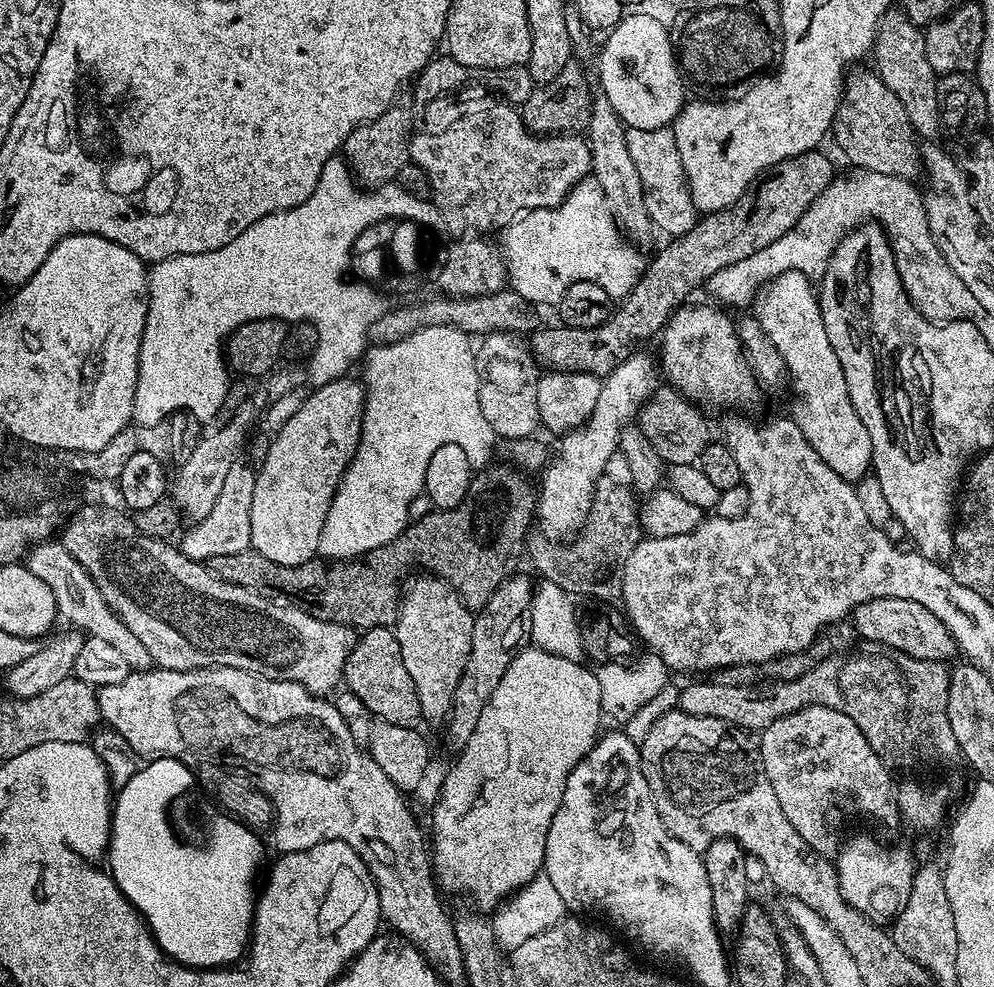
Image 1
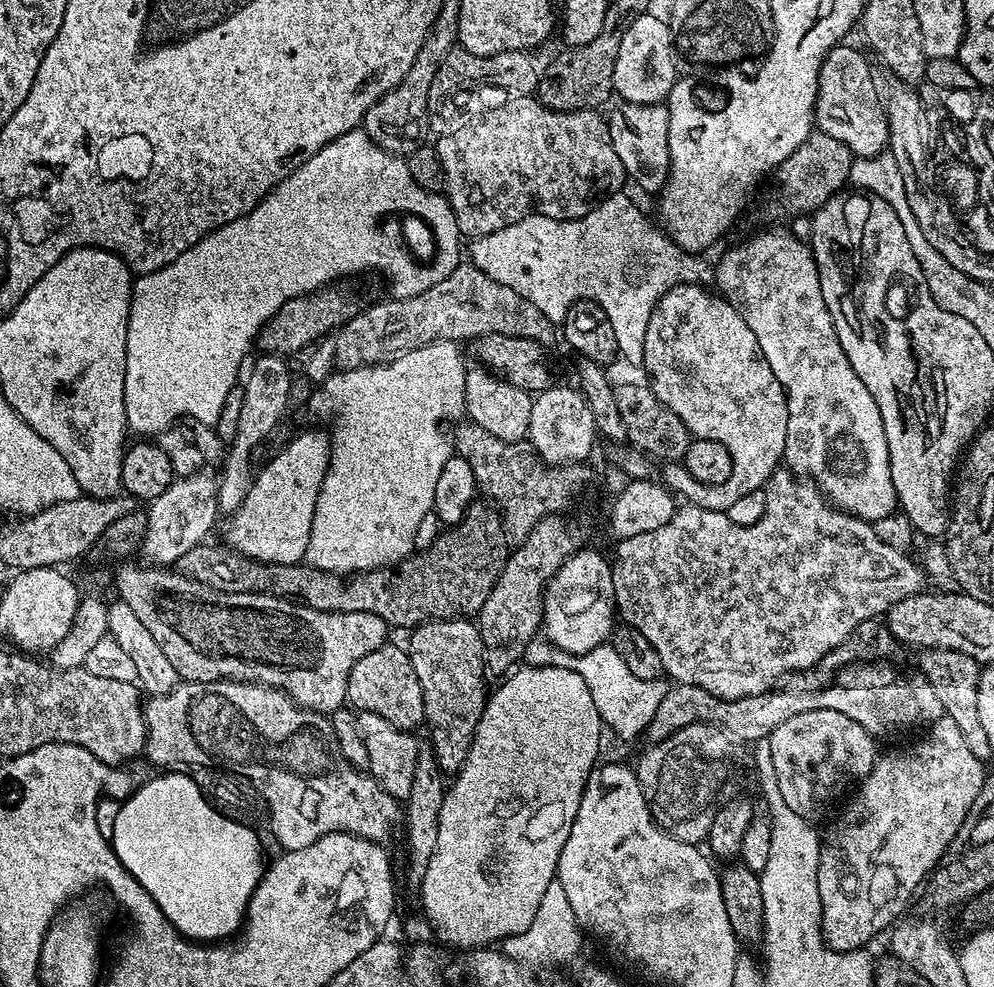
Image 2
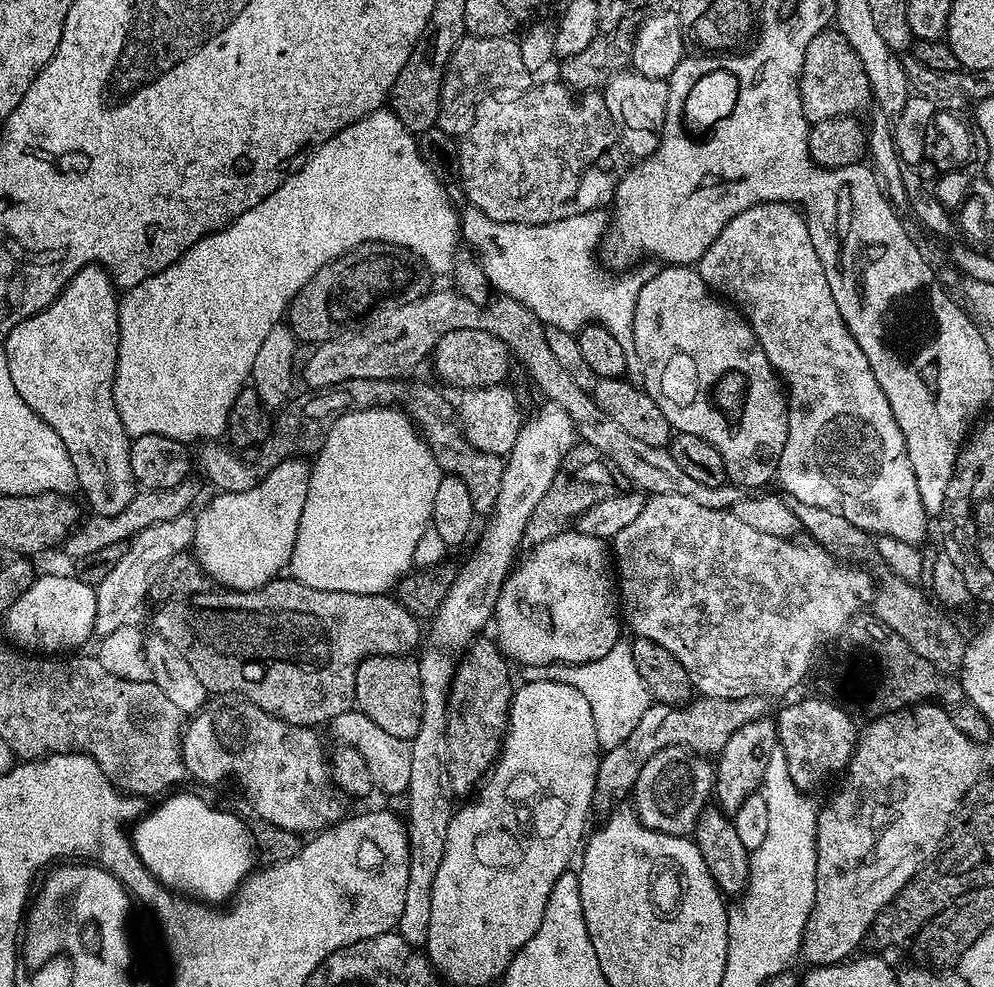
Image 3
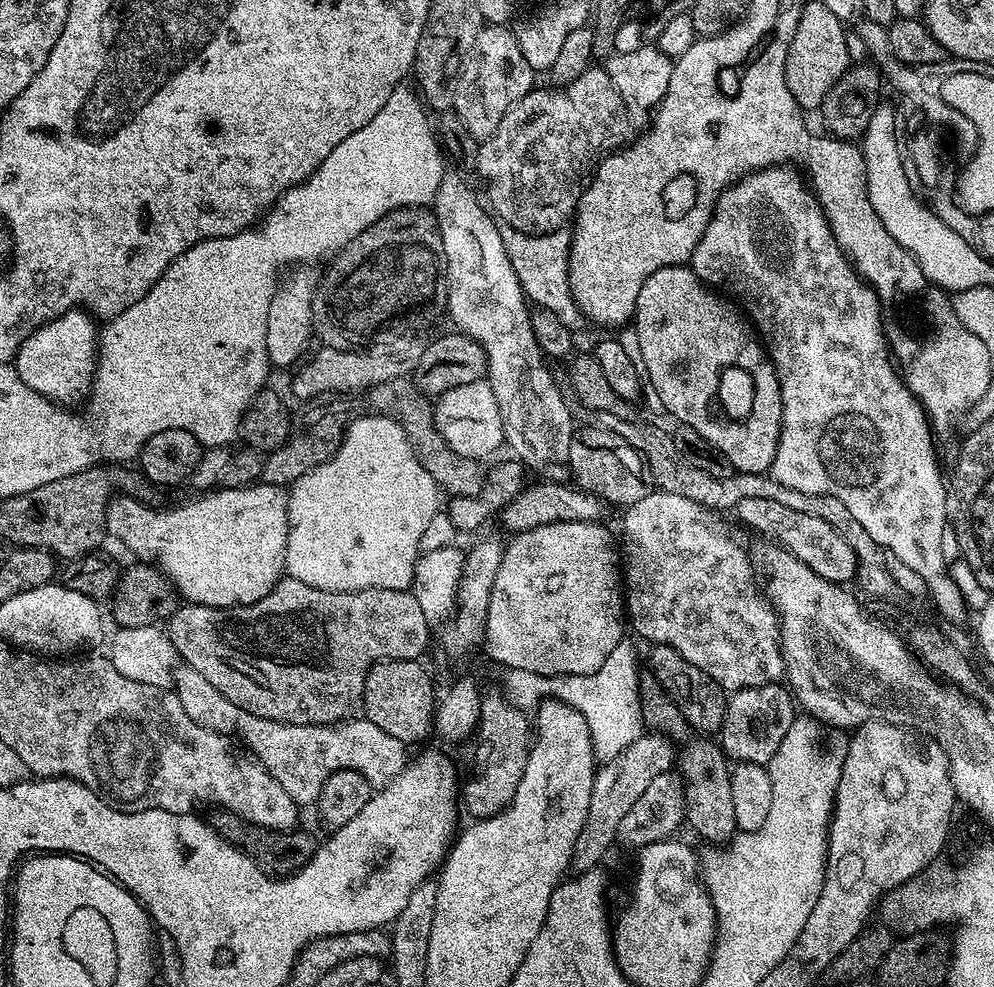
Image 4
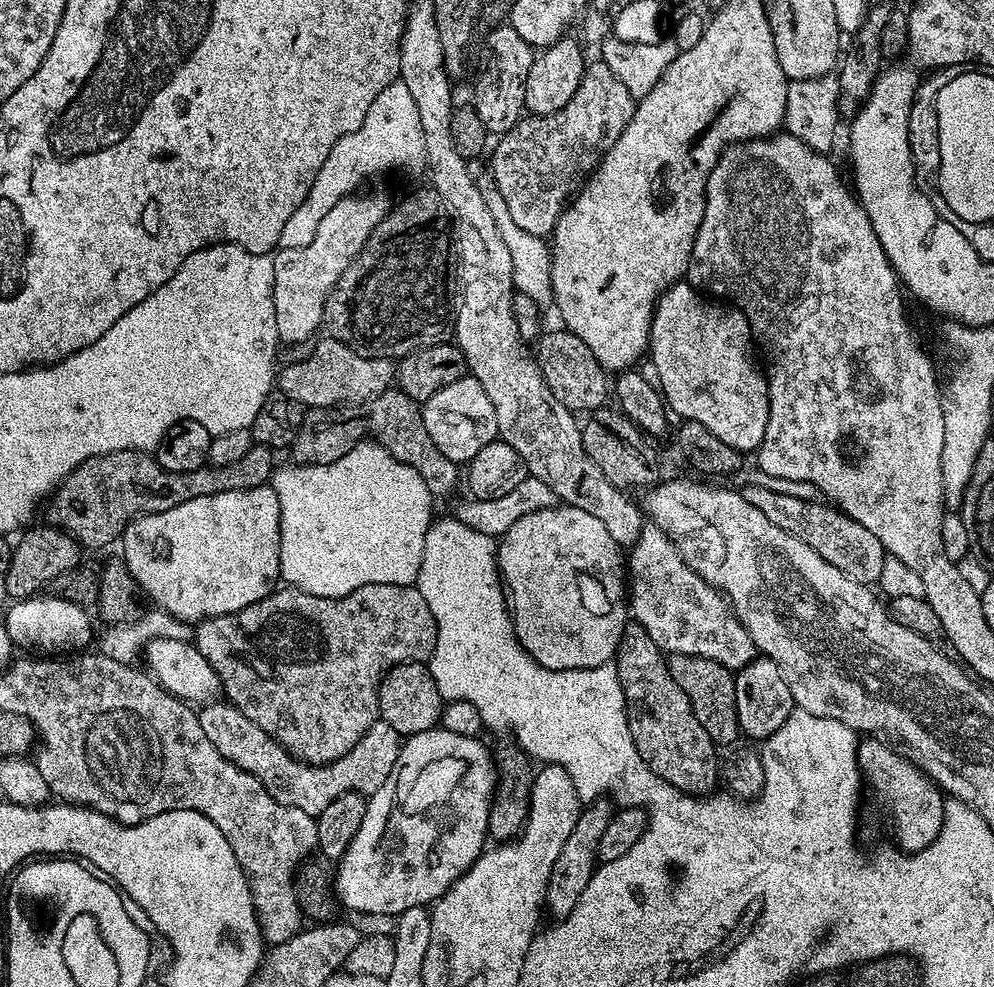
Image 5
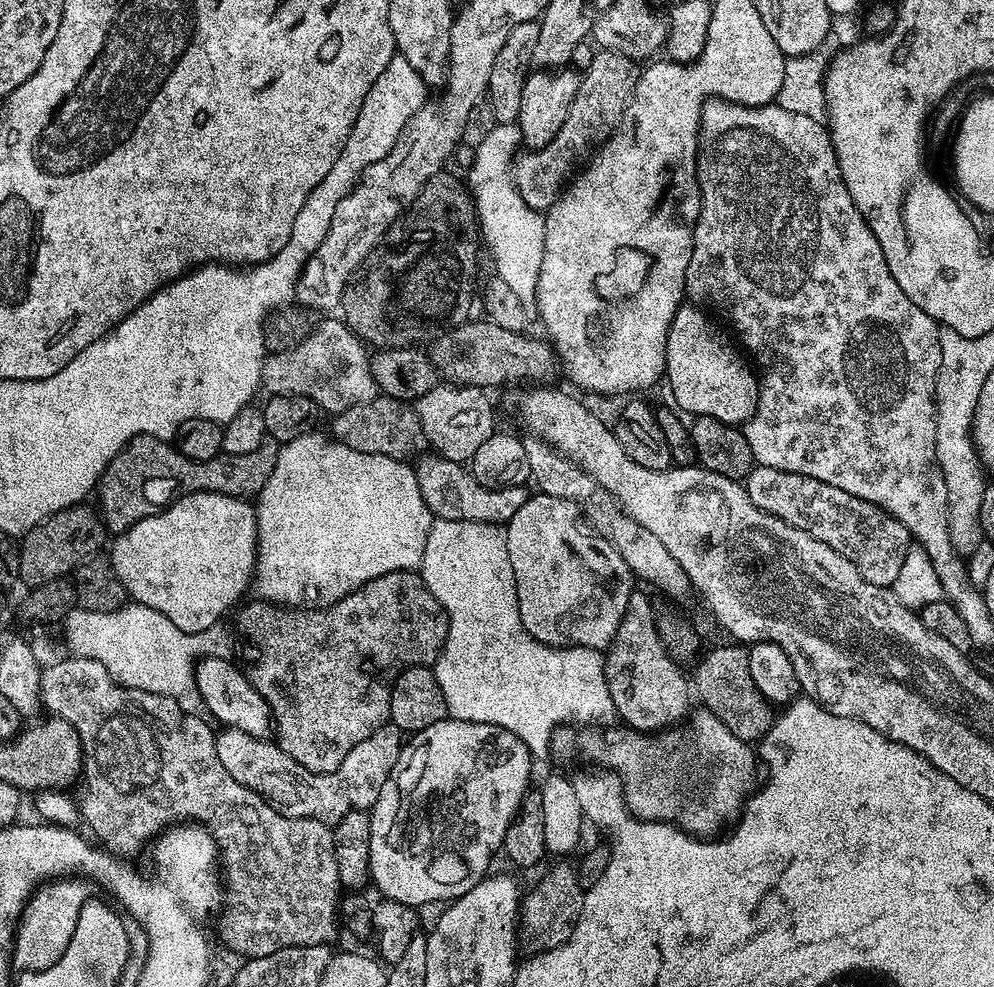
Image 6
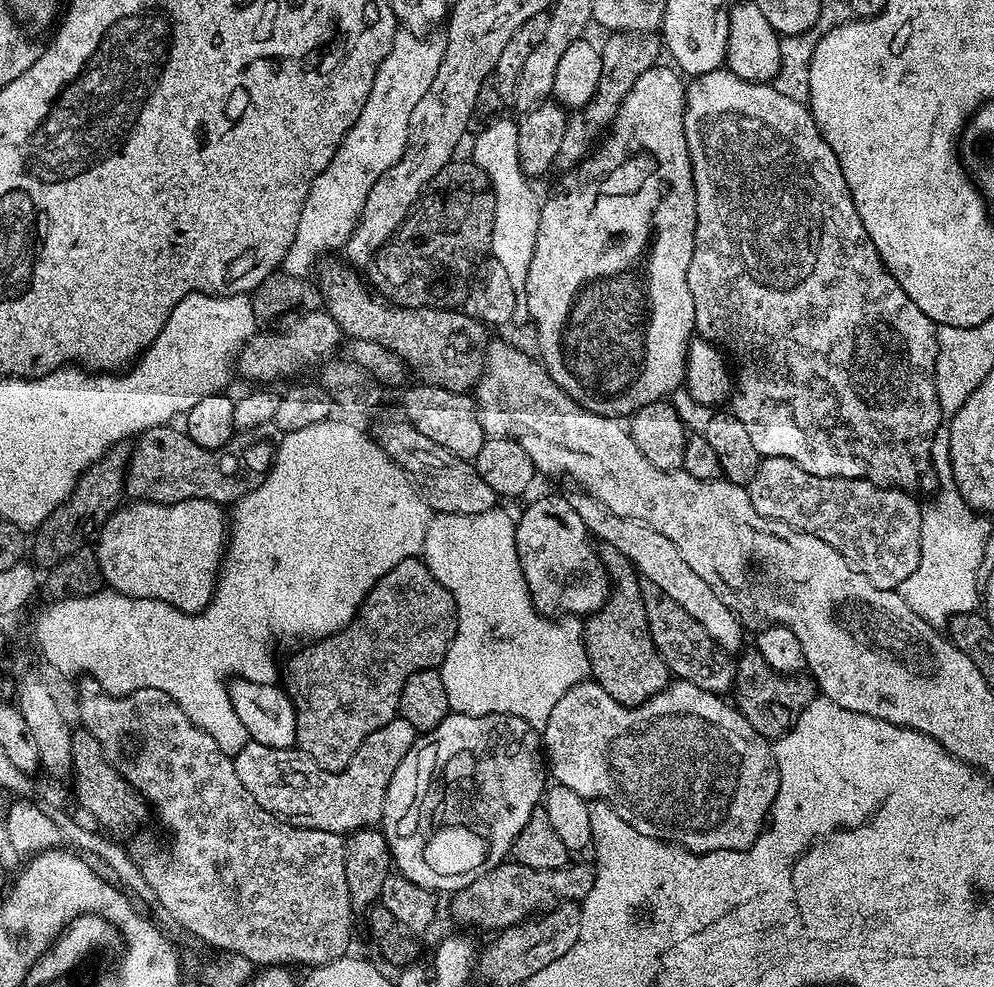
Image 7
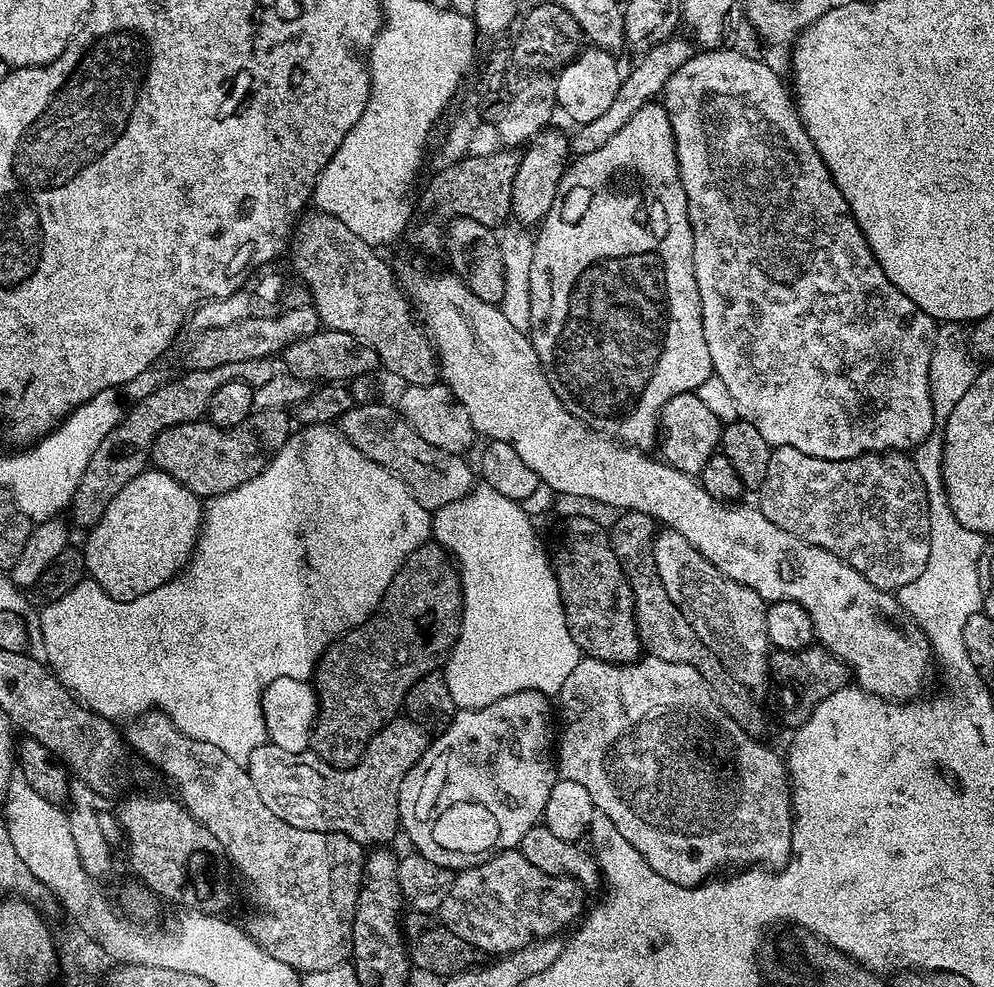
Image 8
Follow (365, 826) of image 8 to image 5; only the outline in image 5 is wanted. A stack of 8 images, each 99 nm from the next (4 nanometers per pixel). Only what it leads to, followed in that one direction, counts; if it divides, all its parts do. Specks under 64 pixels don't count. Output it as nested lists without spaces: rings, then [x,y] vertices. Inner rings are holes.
[[[208,702],[199,709],[198,715],[202,731],[206,733],[206,738],[210,738],[210,742],[214,742],[214,750],[218,750],[218,754],[222,754],[222,758],[226,758],[242,770],[254,774],[254,778],[258,778],[258,782],[262,782],[262,786],[266,786],[268,793],[278,802],[282,802],[286,806],[294,806],[298,810],[306,810],[306,814],[314,817],[319,816],[322,810],[326,810],[326,806],[330,806],[330,802],[334,802],[334,798],[338,798],[342,794],[376,792],[378,786],[382,786],[382,782],[386,782],[386,778],[390,778],[390,774],[396,771],[396,759],[402,743],[402,738],[396,733],[394,726],[379,719],[374,726],[370,726],[370,730],[366,730],[366,734],[362,734],[360,741],[342,758],[338,758],[332,764],[306,764],[303,760],[297,760],[295,756],[292,756],[274,738],[270,738],[270,734],[266,734],[266,730],[262,730],[262,726],[254,726],[254,722],[250,722],[250,718],[246,718],[246,714],[239,712],[234,704]]]

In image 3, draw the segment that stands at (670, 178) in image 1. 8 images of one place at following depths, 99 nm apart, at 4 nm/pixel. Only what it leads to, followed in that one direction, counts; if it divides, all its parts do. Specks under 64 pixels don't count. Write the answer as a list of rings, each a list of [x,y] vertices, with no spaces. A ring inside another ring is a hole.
[[[623,70],[609,78],[602,89],[606,106],[612,115],[612,123],[618,129],[619,139],[628,147],[632,158],[652,156],[660,145],[660,129],[668,105],[667,79],[646,78],[641,72]]]

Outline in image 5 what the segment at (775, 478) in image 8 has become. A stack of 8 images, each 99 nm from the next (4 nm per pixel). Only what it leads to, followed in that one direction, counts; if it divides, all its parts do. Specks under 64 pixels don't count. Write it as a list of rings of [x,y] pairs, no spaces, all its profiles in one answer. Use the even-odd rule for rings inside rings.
[[[753,484],[743,485],[742,491],[750,506],[762,510],[762,514],[766,514],[766,518],[770,518],[774,526],[802,538],[802,542],[822,554],[822,558],[826,558],[830,566],[838,566],[838,570],[842,570],[860,584],[872,586],[879,581],[886,559],[882,542],[874,534],[870,534],[866,526],[850,519],[839,508],[820,500],[792,498],[790,494],[775,493],[774,490]]]

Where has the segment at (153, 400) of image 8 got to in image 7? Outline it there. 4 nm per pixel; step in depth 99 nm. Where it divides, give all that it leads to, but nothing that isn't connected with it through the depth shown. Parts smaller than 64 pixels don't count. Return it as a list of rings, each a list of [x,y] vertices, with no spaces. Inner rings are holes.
[[[127,443],[117,444],[98,462],[94,462],[78,478],[74,490],[64,504],[47,513],[36,532],[36,541],[31,541],[30,556],[37,565],[51,566],[62,562],[79,548],[87,548],[99,537],[104,523],[110,519],[116,509],[121,507],[120,495],[125,495],[124,473],[130,459],[130,448]]]

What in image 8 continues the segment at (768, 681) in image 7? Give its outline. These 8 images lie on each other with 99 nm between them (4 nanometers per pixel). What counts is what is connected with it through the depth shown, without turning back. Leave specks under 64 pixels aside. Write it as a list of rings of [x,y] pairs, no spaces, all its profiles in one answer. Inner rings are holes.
[[[809,646],[803,648],[801,652],[773,651],[770,656],[770,676],[774,684],[776,680],[777,686],[780,687],[780,716],[792,730],[801,728],[806,718],[810,718],[810,714],[818,706],[818,702],[830,698],[830,694],[845,687],[850,680],[850,673],[846,665],[838,657],[831,656],[828,651],[819,646]]]

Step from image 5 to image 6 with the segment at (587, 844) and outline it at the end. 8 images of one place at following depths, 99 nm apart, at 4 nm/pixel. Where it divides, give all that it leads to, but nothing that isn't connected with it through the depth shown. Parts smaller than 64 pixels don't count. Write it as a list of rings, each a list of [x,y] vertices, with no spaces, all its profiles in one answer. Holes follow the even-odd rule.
[[[556,864],[529,892],[527,889],[523,893],[518,936],[521,941],[528,940],[529,953],[548,952],[567,942],[580,917],[585,891],[582,877],[573,865],[571,868],[568,864]]]

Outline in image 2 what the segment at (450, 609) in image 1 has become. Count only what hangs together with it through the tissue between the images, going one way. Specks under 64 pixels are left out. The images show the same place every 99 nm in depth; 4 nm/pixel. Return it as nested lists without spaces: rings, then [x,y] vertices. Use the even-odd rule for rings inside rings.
[[[468,618],[428,620],[411,629],[409,636],[412,637],[406,643],[406,651],[422,686],[426,729],[432,735],[430,744],[441,773],[455,774],[466,762],[486,703],[486,665],[480,629]]]

